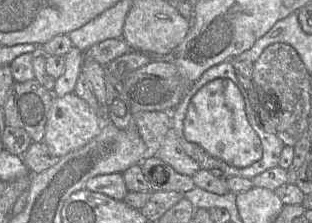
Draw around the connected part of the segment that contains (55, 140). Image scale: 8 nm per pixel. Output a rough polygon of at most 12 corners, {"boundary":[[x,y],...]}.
{"boundary":[[54,96],[43,142],[63,157],[98,136],[96,112]]}

